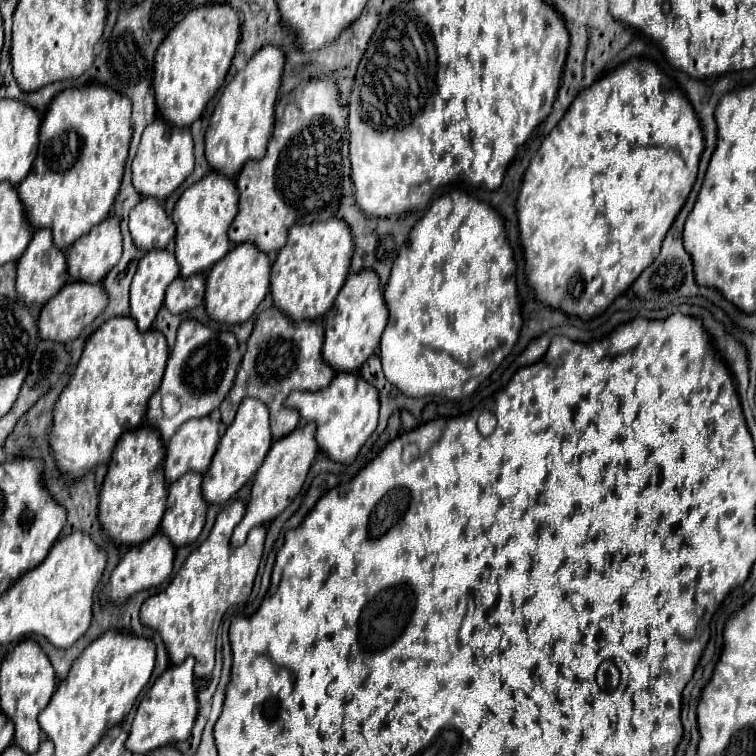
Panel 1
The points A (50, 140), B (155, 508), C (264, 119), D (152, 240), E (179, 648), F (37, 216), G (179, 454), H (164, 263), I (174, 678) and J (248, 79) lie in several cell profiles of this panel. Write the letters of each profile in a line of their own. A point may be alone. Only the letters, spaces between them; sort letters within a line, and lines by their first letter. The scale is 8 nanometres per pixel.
A F
B
C J
D
E
G
H
I

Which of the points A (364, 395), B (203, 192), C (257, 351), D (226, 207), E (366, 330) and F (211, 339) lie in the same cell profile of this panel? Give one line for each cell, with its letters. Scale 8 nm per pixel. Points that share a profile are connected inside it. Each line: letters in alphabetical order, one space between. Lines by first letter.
A
B D
C
E
F

